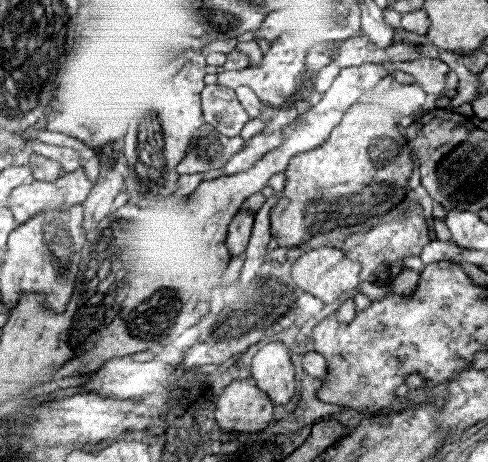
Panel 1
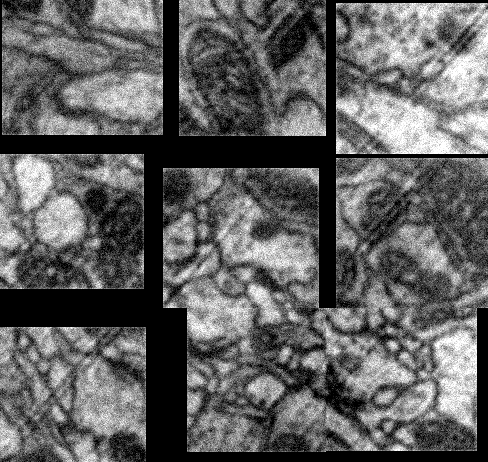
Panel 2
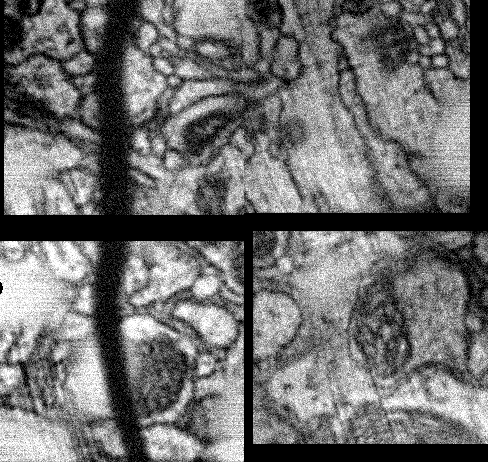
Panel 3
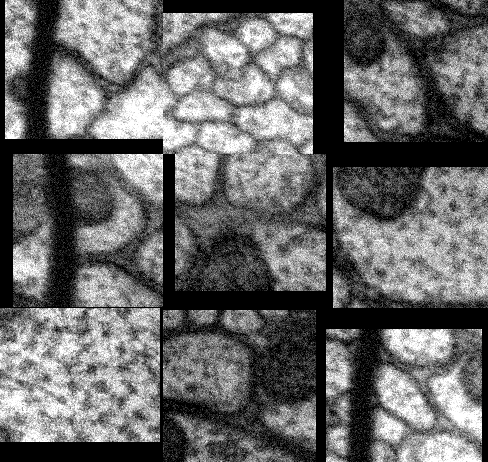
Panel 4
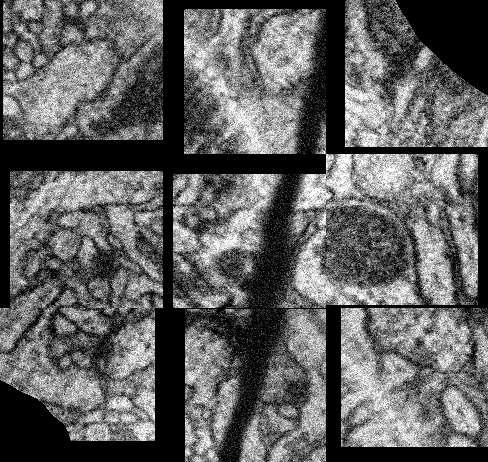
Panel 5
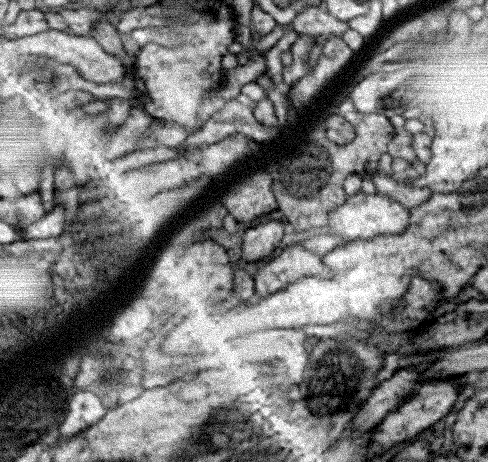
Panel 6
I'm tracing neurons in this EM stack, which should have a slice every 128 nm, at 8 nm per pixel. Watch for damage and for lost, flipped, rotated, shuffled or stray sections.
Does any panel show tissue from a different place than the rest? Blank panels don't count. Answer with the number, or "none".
4

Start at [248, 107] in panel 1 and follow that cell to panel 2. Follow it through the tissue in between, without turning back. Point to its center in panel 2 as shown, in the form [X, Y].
[382, 398]

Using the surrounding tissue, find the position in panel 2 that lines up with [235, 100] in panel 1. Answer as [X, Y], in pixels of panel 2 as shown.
[403, 397]

